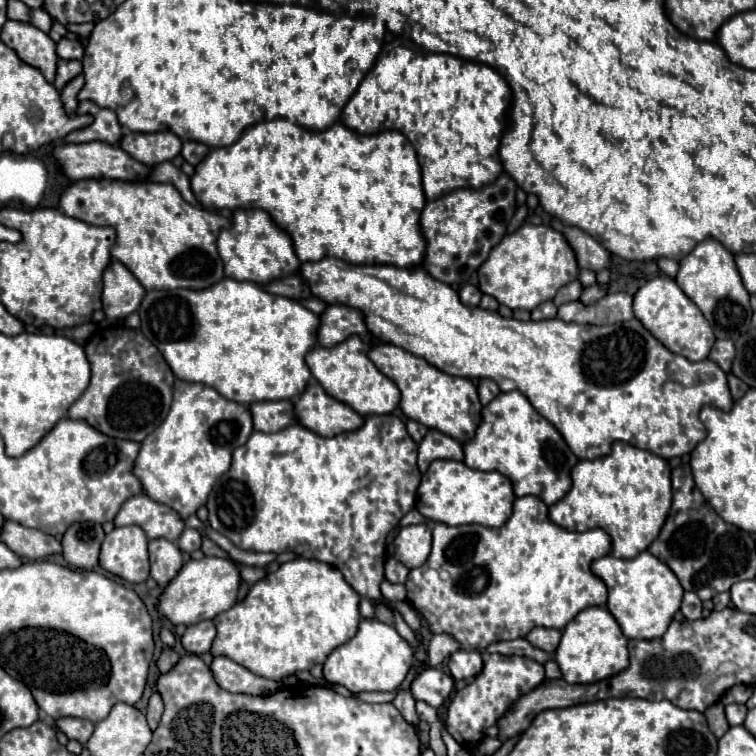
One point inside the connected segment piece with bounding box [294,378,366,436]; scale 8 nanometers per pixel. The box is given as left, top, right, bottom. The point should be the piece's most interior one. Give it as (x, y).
(315, 409)

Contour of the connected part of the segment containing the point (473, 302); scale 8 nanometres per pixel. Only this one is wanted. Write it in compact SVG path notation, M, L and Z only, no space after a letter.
M466 284L466 286L460 288L460 300L462 300L464 306L470 306L470 308L472 306L478 306L480 304L480 298L482 298L482 292L476 286Z

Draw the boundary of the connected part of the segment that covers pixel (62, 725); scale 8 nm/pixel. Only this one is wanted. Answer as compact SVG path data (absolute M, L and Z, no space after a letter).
M60 718L56 720L58 728L72 740L78 740L82 746L88 742L88 738L94 732L94 724L90 720L82 720L82 718Z

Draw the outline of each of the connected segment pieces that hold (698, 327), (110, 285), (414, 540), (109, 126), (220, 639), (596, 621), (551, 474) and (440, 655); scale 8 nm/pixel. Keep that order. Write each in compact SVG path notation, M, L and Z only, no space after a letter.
M656 276L648 280L636 294L634 294L634 316L656 336L670 352L680 354L692 362L704 360L714 344L714 332L706 322L700 308L680 290L676 280L668 276Z
M112 262L104 272L104 290L102 290L102 308L106 312L106 322L116 322L136 312L146 290L138 280L124 268L120 262Z
M426 524L404 526L394 540L394 558L406 568L418 568L428 560L432 546L432 530Z
M80 102L80 108L76 112L78 114L92 114L94 122L86 128L70 132L66 136L66 142L84 144L84 142L100 140L100 142L108 142L108 144L120 144L124 130L116 118L116 112L112 112L108 108L98 108L92 102Z
M296 558L256 582L250 588L246 600L234 604L230 610L214 618L218 634L210 652L212 656L228 656L262 678L282 680L290 674L310 670L316 664L324 664L334 648L348 642L356 634L362 620L358 610L360 600L362 596L344 580L344 574L338 568L318 560Z
M592 606L592 608L582 610L564 628L560 646L556 648L556 662L558 662L558 666L560 666L562 674L564 674L564 680L568 684L592 684L592 682L600 682L600 680L616 676L616 674L620 674L620 672L624 672L628 668L628 638L622 634L616 618L610 614L608 608Z
M512 390L496 396L492 404L482 408L482 422L472 442L464 444L464 464L474 470L496 470L512 480L516 496L540 496L548 506L556 504L572 488L570 472L578 464L562 434L542 418L530 400Z
M434 634L430 648L428 648L428 656L430 656L430 664L442 664L444 658L448 658L452 652L456 652L460 648L460 644L456 644L456 640L448 634Z

